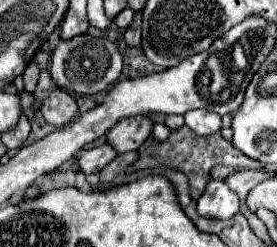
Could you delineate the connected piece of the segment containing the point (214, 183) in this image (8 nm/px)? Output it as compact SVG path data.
M209 180L205 194L197 200L197 212L203 218L231 220L239 212L239 198L227 188L225 180Z

